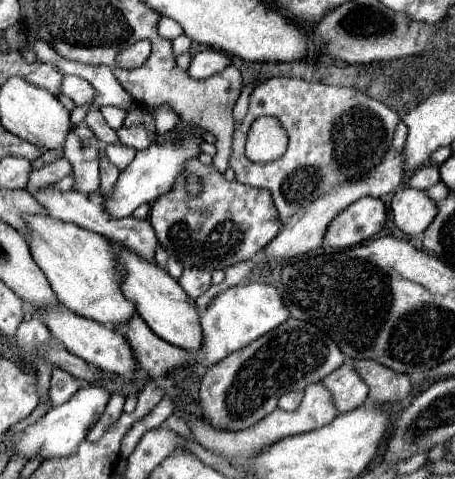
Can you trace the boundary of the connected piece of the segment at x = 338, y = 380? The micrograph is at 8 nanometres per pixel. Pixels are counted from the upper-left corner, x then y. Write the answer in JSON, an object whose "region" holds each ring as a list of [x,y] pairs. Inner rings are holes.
{"region":[[[348,362],[342,364],[338,370],[334,370],[334,374],[326,376],[322,384],[330,390],[332,402],[338,414],[346,414],[362,406],[368,398],[368,386],[362,382],[362,378]]]}

